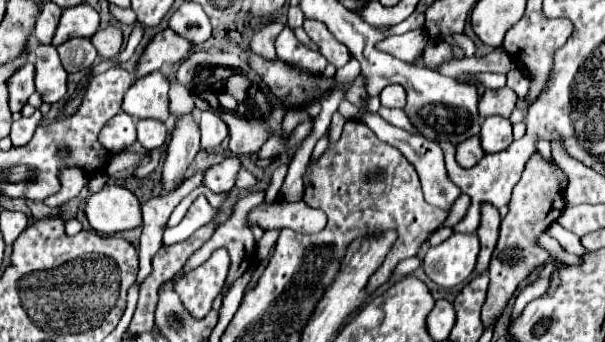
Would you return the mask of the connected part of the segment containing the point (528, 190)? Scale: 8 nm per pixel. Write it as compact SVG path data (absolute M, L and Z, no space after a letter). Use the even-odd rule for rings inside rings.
M538 153L532 155L532 159L528 161L528 167L524 169L522 179L518 181L518 185L512 191L510 211L502 219L500 239L498 239L498 245L494 249L494 255L492 255L492 261L488 267L490 285L488 285L488 297L486 297L484 311L482 311L484 325L498 319L498 315L502 313L504 305L508 303L508 299L512 297L516 287L520 283L524 283L526 277L548 259L548 253L536 245L536 237L542 231L546 231L546 227L552 221L556 221L560 217L560 211L564 209L562 191L566 185L560 185L560 181L564 181L564 179L566 179L564 173L560 169L548 165Z

